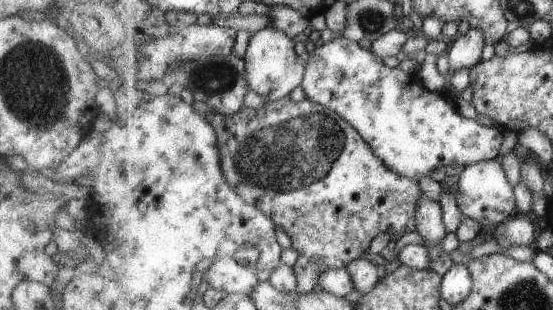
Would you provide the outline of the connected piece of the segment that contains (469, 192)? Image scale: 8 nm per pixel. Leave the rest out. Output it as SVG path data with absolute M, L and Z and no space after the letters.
M491 159L469 165L459 177L459 189L456 193L458 194L461 210L464 216L481 222L485 229L496 224L503 224L503 222L519 213L515 186L511 184L509 174L507 174L505 166L499 160Z

